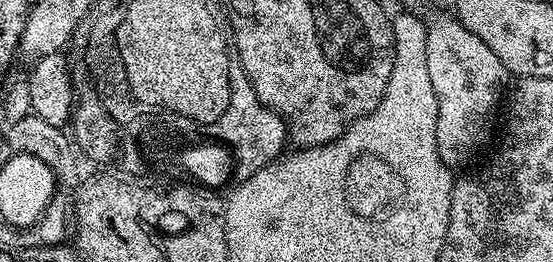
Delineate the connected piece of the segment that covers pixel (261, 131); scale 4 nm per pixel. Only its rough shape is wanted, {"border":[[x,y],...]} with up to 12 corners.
{"border":[[239,64],[216,132],[238,181],[288,145],[285,120],[260,103]]}

